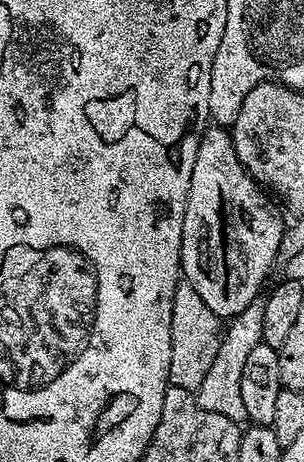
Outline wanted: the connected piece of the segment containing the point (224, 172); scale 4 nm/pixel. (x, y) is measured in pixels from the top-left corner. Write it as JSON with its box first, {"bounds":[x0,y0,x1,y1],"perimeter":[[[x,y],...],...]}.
{"bounds":[181,126,284,318],"perimeter":[[[222,126],[207,127],[196,150],[196,166],[192,166],[192,182],[184,210],[181,275],[204,300],[204,306],[208,306],[208,310],[215,312],[219,318],[240,315],[263,291],[262,279],[269,274],[270,267],[275,267],[284,223],[274,213],[269,199],[271,197],[264,191],[263,185],[249,176],[240,158],[236,158],[233,135]]]}

